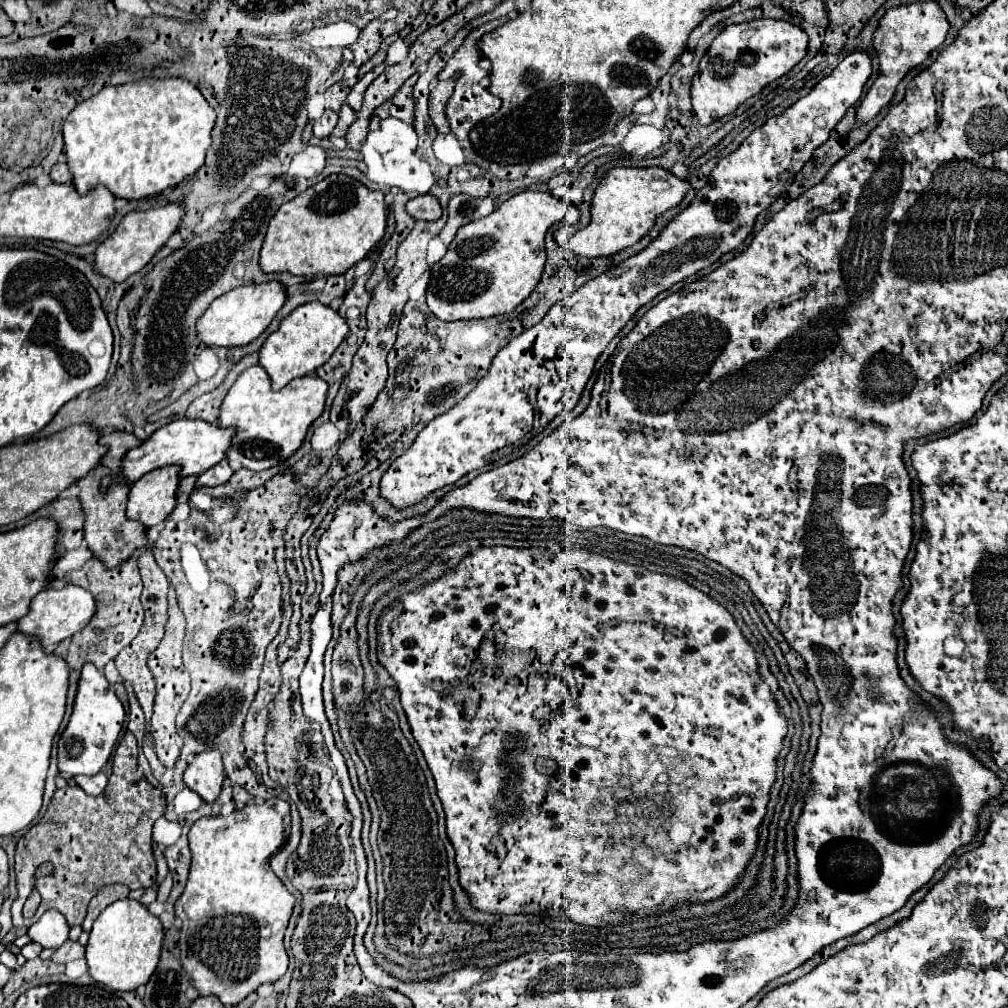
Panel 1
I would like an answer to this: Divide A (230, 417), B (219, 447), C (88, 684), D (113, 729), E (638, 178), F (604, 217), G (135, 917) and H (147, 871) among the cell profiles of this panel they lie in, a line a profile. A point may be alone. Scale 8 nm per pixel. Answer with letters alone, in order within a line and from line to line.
A
B
C D
E F
G
H

